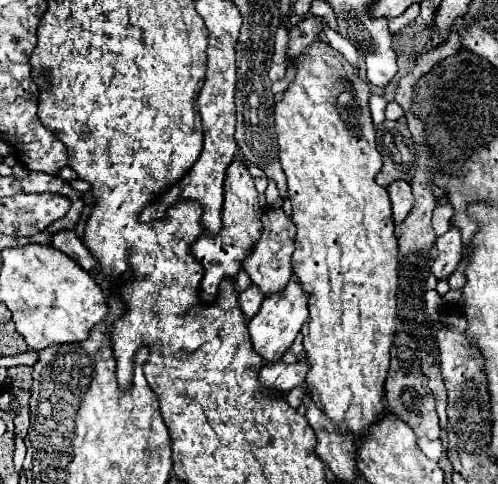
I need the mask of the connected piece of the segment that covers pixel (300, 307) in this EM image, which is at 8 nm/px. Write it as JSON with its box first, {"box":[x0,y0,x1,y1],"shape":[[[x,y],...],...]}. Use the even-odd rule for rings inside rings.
{"box":[247,280,309,362],"shape":[[[289,280],[283,290],[265,296],[259,312],[249,320],[247,328],[249,328],[249,334],[251,334],[253,348],[265,358],[265,362],[275,362],[275,360],[279,360],[279,358],[291,348],[291,344],[295,342],[295,338],[297,338],[303,322],[305,322],[307,316],[309,316],[307,296],[309,296],[309,294],[301,288],[301,282]]]}

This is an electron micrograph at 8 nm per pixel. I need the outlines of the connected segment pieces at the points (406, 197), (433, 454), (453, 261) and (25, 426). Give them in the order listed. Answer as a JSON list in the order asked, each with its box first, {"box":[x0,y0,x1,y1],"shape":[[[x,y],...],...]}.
[{"box":[387,180,413,224],"shape":[[[395,180],[389,184],[387,188],[389,192],[389,198],[391,198],[391,204],[393,204],[393,218],[395,218],[395,224],[401,224],[407,216],[407,212],[411,210],[411,204],[413,204],[413,196],[411,196],[411,186],[403,180]]]},{"box":[417,440,443,462],"shape":[[[419,440],[417,444],[419,444],[419,448],[423,450],[423,454],[427,454],[431,460],[435,460],[435,462],[441,460],[441,456],[443,456],[441,440]]]},{"box":[431,226,463,280],"shape":[[[451,226],[443,236],[437,238],[437,254],[431,266],[431,272],[441,280],[449,278],[449,274],[457,268],[461,254],[463,254],[463,244],[461,244],[461,230],[457,226]]]},{"box":[15,400,29,438],"shape":[[[29,400],[21,402],[21,410],[15,416],[15,438],[25,438],[29,430]]]}]

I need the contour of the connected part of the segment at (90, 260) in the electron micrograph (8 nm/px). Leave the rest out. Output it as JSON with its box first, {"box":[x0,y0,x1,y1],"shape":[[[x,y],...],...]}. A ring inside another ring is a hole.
{"box":[51,230,97,270],"shape":[[[61,230],[61,232],[55,232],[51,236],[51,244],[55,248],[59,248],[61,252],[65,252],[69,258],[73,258],[79,266],[83,266],[85,270],[93,270],[97,268],[97,262],[95,258],[89,254],[89,250],[83,246],[83,242],[79,240],[79,236],[75,232],[67,232],[67,230]]]}

